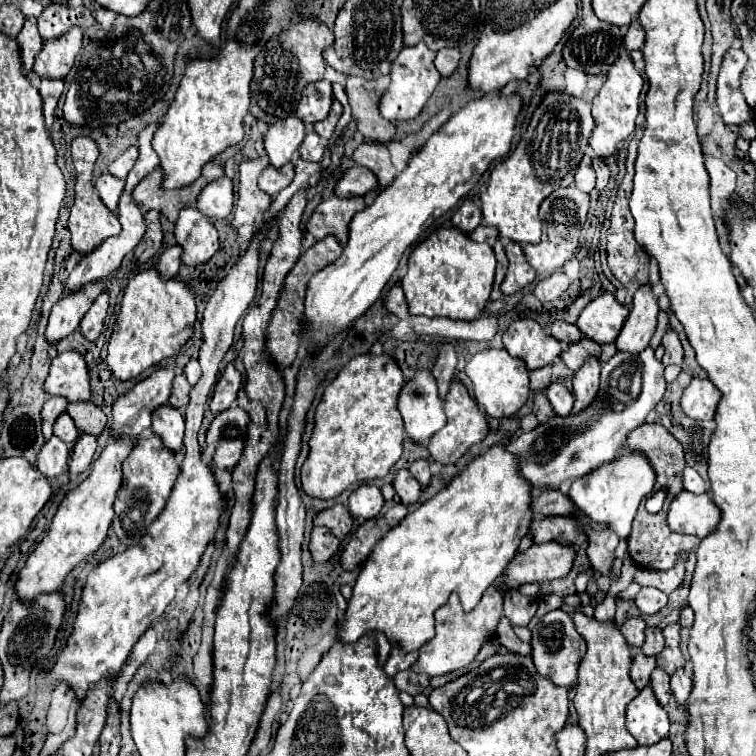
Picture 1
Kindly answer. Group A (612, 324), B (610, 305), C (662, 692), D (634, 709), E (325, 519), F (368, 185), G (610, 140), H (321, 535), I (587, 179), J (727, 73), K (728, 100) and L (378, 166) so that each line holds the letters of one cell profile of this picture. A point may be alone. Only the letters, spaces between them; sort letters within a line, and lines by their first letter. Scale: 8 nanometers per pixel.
A B
C
D
E
F
G
H
I
J K
L

